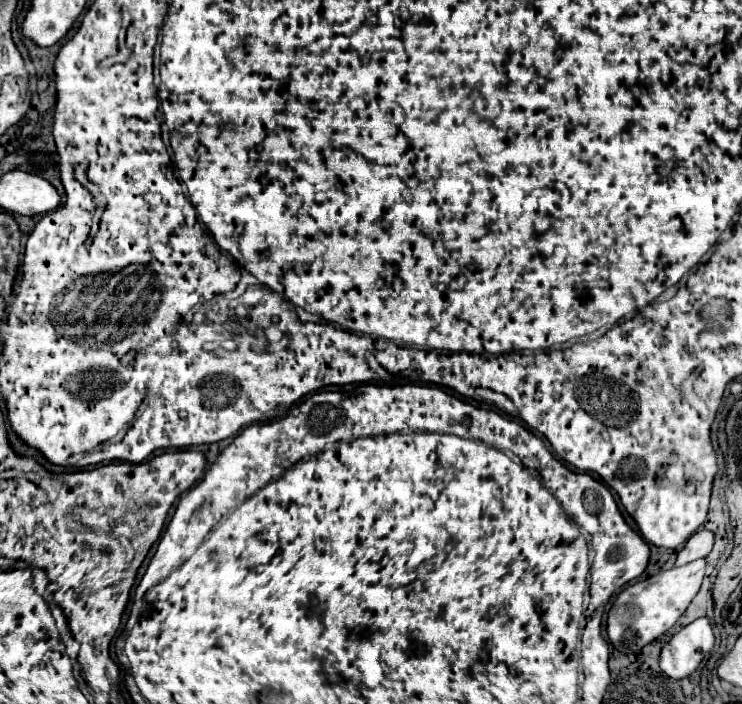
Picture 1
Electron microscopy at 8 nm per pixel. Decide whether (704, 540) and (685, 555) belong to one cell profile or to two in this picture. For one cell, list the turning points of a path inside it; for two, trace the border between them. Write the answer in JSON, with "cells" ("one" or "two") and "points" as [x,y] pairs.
{"cells":"one","points":[[695,551]]}

